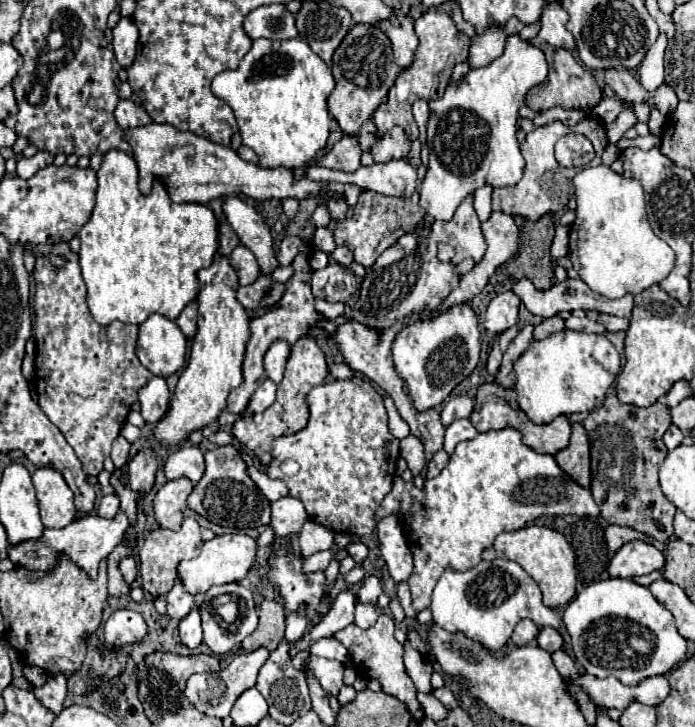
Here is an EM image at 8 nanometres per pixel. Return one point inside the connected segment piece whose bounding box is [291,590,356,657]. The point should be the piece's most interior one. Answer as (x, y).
(341, 614)

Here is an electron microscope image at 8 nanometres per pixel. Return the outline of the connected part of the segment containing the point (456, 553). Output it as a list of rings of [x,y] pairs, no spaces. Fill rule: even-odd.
[[[499,429],[499,431],[487,431],[479,433],[471,441],[463,441],[457,445],[455,453],[449,457],[447,467],[435,477],[425,479],[425,487],[417,489],[413,481],[403,481],[401,477],[395,477],[393,489],[385,495],[379,509],[375,511],[375,517],[387,517],[397,515],[401,525],[407,531],[407,543],[415,559],[413,573],[409,577],[409,587],[413,595],[413,607],[417,611],[423,611],[431,605],[431,593],[443,571],[455,569],[473,569],[481,563],[481,553],[489,547],[493,547],[493,541],[499,533],[505,531],[519,531],[527,523],[539,519],[539,517],[553,517],[553,515],[579,515],[579,517],[599,517],[599,507],[595,505],[589,489],[579,487],[571,477],[567,477],[555,459],[551,455],[541,455],[529,449],[521,433],[515,429]]]

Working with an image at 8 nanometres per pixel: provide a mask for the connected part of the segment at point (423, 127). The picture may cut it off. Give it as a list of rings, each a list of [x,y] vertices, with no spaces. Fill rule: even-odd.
[[[423,99],[415,101],[415,103],[413,103],[413,115],[415,115],[415,121],[417,121],[417,125],[419,125],[419,140],[423,144],[427,140],[427,121],[429,121],[429,117],[431,117],[429,101],[423,101]]]

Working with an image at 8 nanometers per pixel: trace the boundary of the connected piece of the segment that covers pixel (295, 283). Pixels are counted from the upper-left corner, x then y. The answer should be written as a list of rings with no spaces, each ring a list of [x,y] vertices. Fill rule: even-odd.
[[[303,241],[303,245],[301,245],[301,251],[299,251],[299,255],[295,257],[295,261],[293,261],[293,267],[295,267],[295,275],[287,281],[287,293],[283,295],[283,299],[279,301],[279,307],[275,307],[275,309],[271,309],[271,311],[267,311],[265,315],[261,315],[261,317],[257,317],[257,319],[253,319],[251,321],[251,337],[249,337],[249,341],[247,341],[247,351],[245,351],[245,361],[243,361],[243,383],[237,387],[237,389],[233,389],[231,391],[231,395],[229,395],[229,399],[227,399],[227,407],[225,407],[225,411],[229,411],[229,413],[237,413],[237,415],[241,415],[245,409],[247,409],[247,405],[249,405],[249,399],[251,399],[251,393],[255,393],[255,389],[265,381],[265,369],[263,369],[263,357],[265,357],[265,351],[269,349],[269,345],[273,343],[273,341],[277,341],[277,339],[285,339],[287,343],[295,343],[299,337],[303,337],[307,331],[309,331],[309,327],[321,317],[317,311],[315,311],[315,307],[313,307],[313,293],[311,293],[311,287],[309,287],[309,279],[311,279],[311,267],[309,267],[309,247],[305,245],[305,241]]]

